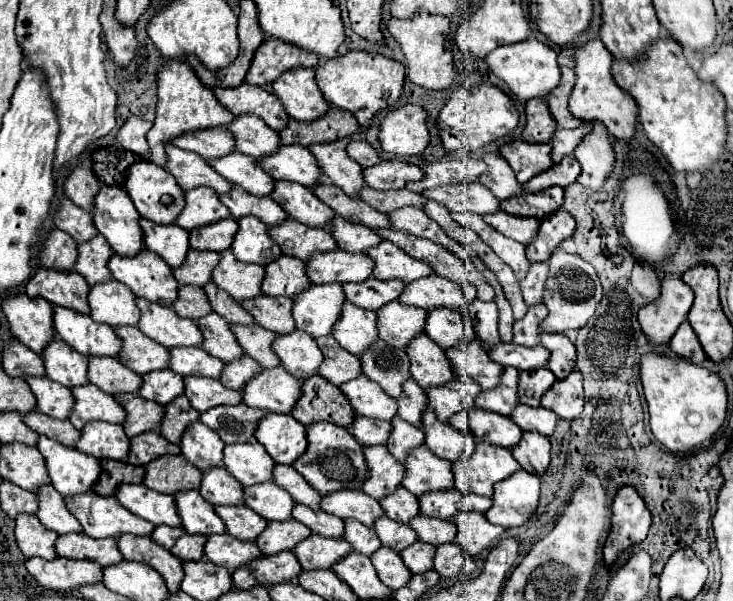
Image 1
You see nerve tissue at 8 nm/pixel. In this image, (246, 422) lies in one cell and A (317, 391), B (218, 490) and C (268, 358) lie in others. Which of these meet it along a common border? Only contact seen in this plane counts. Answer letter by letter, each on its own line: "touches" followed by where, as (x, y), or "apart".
A: apart
B: apart
C: apart

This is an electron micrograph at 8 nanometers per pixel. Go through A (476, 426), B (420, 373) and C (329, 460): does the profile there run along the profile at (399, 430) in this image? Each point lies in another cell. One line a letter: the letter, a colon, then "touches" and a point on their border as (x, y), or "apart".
A: apart
B: apart
C: apart

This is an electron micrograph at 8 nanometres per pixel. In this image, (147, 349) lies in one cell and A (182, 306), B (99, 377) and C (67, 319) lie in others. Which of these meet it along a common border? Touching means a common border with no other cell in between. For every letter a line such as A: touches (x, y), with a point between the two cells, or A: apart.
A: apart
B: touches (128, 367)
C: touches (121, 340)

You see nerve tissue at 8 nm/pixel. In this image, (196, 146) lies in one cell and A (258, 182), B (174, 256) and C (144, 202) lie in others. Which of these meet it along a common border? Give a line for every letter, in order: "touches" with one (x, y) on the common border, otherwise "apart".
A: touches (222, 156)
B: apart
C: apart

